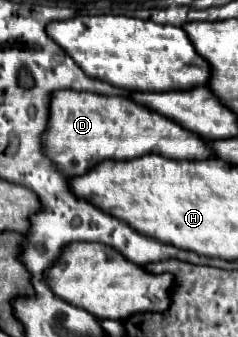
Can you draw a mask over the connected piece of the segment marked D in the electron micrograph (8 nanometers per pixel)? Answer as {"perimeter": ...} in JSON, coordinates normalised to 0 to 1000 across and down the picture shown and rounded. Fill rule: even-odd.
{"perimeter":[[[248,267],[223,279],[206,386],[181,409],[189,457],[298,528],[366,516],[441,475],[559,475],[609,457],[668,457],[727,475],[870,475],[895,469],[878,421],[887,415],[769,380],[735,356],[567,309],[550,291],[315,267]]]}

